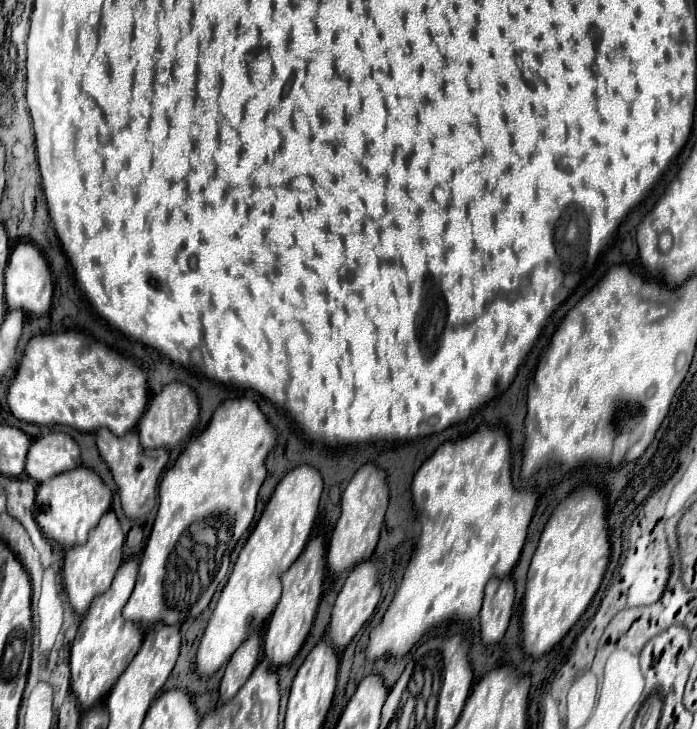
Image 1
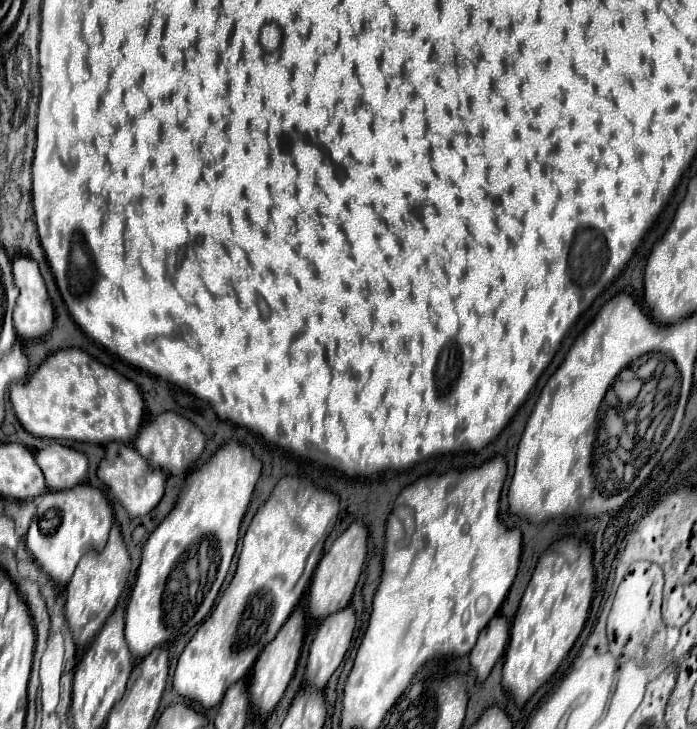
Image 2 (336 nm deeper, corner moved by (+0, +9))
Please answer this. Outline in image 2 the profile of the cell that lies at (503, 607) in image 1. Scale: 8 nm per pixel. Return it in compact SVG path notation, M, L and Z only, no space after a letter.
M495 616L485 630L481 630L475 648L471 650L471 668L477 674L477 682L485 682L491 668L505 652L509 640L509 622L501 616Z

